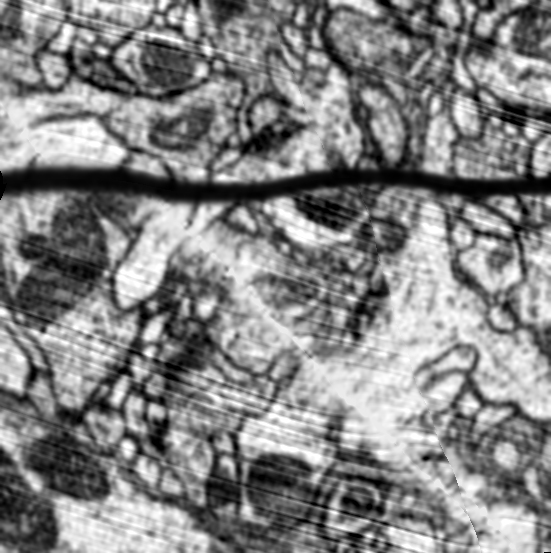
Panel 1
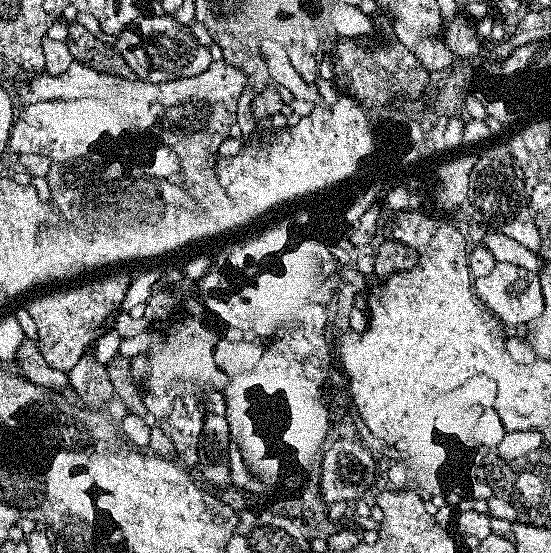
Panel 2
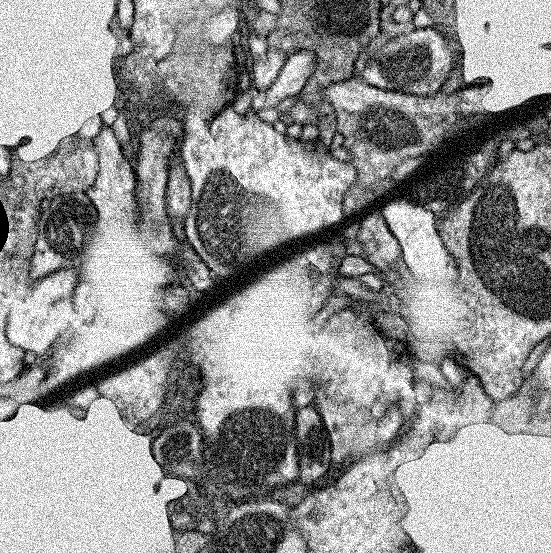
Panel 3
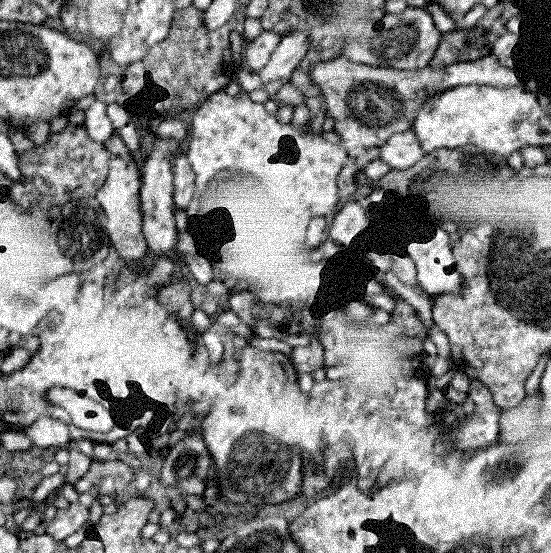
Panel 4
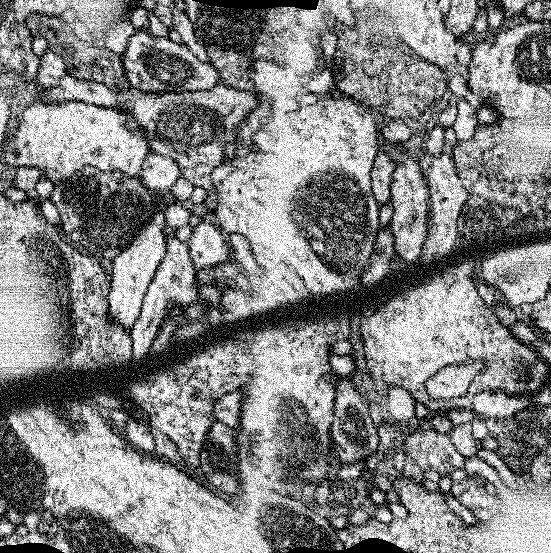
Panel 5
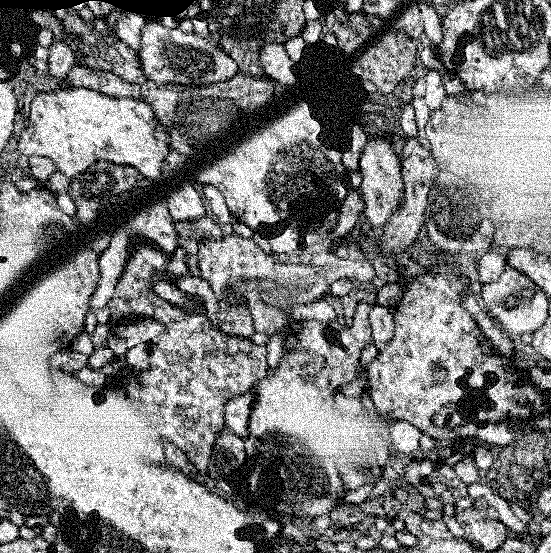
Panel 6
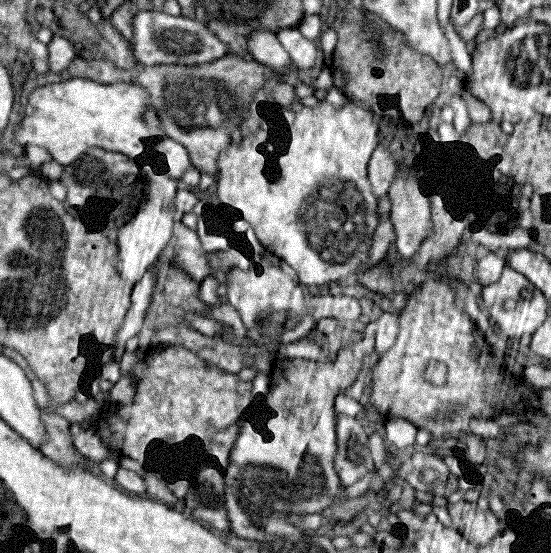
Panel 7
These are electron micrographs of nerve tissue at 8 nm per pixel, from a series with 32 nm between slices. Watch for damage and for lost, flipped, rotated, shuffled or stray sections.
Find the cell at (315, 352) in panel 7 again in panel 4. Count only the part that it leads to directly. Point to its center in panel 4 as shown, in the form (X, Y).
(257, 343)

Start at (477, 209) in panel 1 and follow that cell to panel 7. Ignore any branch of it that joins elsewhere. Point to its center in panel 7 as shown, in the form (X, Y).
(537, 268)

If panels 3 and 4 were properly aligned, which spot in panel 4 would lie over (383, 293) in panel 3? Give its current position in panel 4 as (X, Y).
(399, 315)

